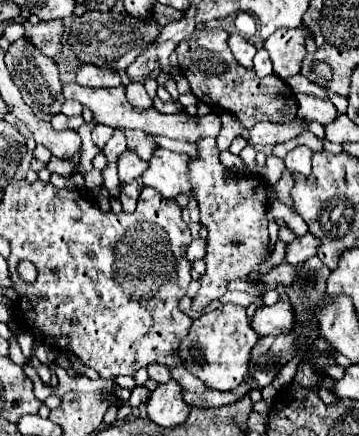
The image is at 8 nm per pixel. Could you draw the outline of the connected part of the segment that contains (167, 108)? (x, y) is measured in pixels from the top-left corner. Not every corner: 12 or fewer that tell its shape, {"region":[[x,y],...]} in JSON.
{"region":[[154,98],[154,108],[162,114],[184,114],[174,102]]}

